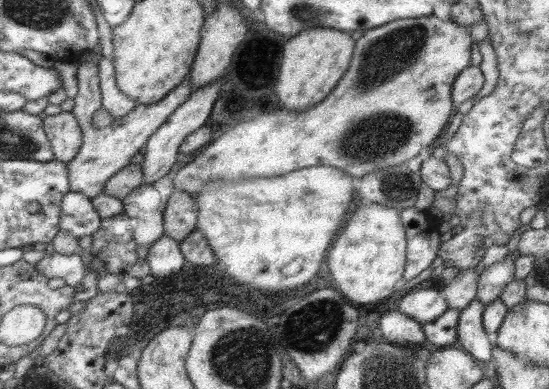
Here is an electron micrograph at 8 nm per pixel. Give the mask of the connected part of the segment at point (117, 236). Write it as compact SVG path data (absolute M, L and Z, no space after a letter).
M125 212L102 218L100 228L92 235L91 253L105 263L110 274L126 274L131 265L138 260L133 233L135 222Z

